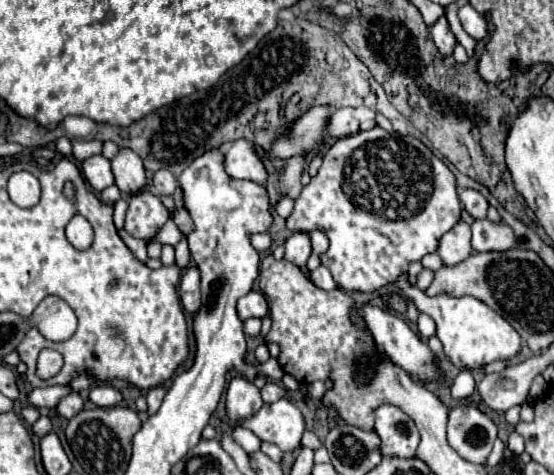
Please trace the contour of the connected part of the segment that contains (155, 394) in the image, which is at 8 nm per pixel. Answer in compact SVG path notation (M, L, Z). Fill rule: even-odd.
M163 387L149 389L149 393L147 393L147 415L155 415L157 413L163 397L165 397L165 389Z

